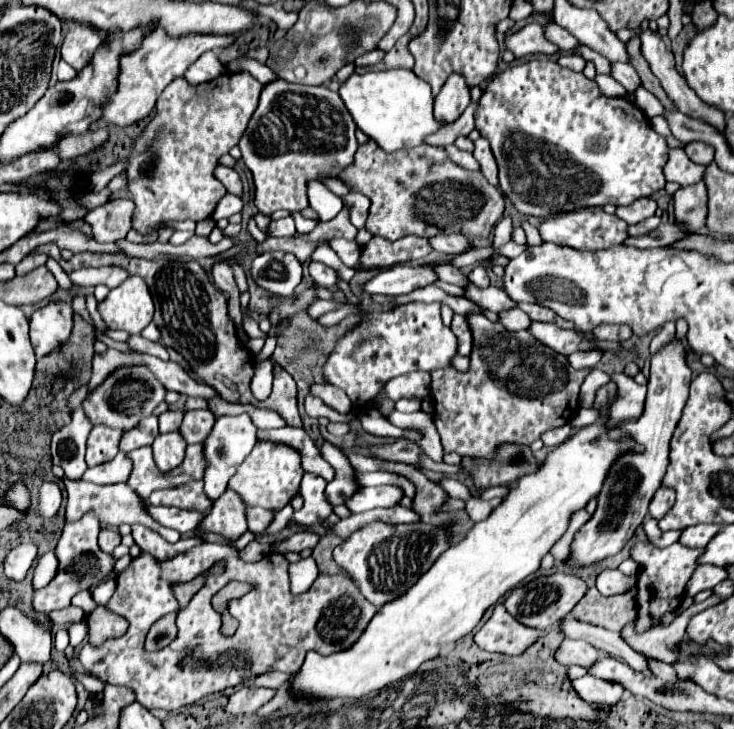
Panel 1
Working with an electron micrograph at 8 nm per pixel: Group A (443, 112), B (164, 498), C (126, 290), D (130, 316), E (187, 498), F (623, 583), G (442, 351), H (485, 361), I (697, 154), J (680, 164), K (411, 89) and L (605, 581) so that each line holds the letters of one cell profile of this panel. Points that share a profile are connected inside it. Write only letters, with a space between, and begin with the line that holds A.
A
B E
C D
F L
G
H
I
J
K

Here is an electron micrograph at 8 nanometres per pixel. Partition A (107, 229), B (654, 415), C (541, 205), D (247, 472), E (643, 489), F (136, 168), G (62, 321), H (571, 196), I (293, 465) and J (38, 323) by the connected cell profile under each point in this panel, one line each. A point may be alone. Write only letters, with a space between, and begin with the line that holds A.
A
B E
C H
D I
F
G J

